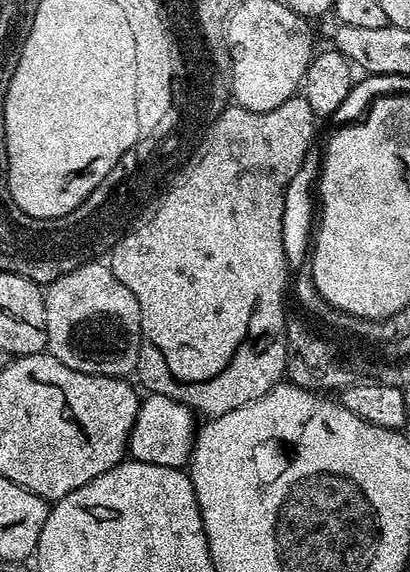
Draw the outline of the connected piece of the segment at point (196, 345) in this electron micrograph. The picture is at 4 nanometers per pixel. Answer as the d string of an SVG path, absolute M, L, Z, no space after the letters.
M302 95L286 99L278 107L270 111L250 111L243 109L241 105L229 104L220 114L211 121L216 124L212 129L212 137L208 137L208 149L204 149L204 161L184 177L184 185L192 181L196 173L200 173L200 195L184 195L184 185L164 201L164 209L160 209L160 217L148 225L148 229L140 229L135 233L131 228L110 250L110 268L113 275L122 283L122 287L130 287L130 295L138 299L138 311L140 312L140 354L136 364L135 376L140 377L139 384L145 385L148 393L166 395L166 399L174 399L195 411L201 418L211 419L226 415L232 409L242 407L254 399L264 397L266 391L270 391L276 385L285 380L287 367L287 335L285 333L286 314L284 315L284 292L290 289L290 270L286 261L286 253L282 243L282 217L283 200L286 199L286 189L306 153L310 151L316 141L316 125L318 119L314 111L310 111L310 103Z

